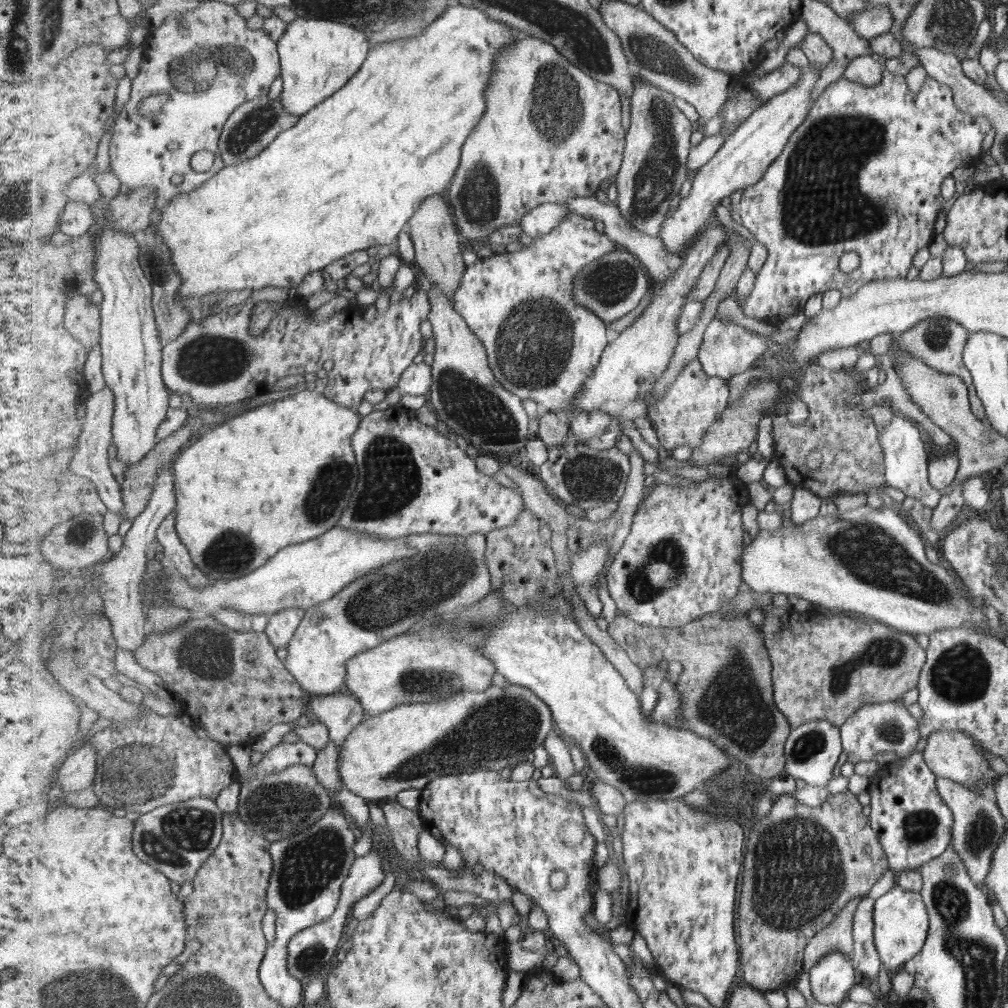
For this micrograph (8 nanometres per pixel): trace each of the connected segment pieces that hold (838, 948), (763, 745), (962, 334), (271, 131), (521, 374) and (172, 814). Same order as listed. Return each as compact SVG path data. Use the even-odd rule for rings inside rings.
M859 897L849 901L835 920L808 942L805 947L805 971L810 971L813 966L833 952L843 952L845 956L853 956L854 918L862 900L864 898Z
M617 610L615 619L609 624L608 631L611 633L611 637L613 637L617 643L619 643L619 645L621 645L628 652L628 654L632 657L632 660L638 663L642 668L653 666L663 660L667 662L675 660L682 665L682 673L678 677L677 684L679 684L679 688L681 688L681 701L683 701L681 709L683 709L685 728L688 728L690 731L695 732L703 738L711 738L713 743L717 742L717 744L719 744L721 748L725 748L729 754L735 754L737 759L739 759L741 763L747 765L750 772L754 774L755 777L759 777L761 780L771 781L772 779L778 779L787 774L785 770L786 745L793 729L791 724L788 722L788 719L776 706L774 698L775 682L773 682L772 674L774 667L772 666L772 660L770 659L770 654L768 653L765 644L763 631L755 622L751 622L751 620L749 620L747 616L743 616L743 614L741 614L741 616L737 616L737 618L723 618L721 614L715 612L704 615L700 619L697 619L688 625L680 626L679 628L655 628L654 626L643 625L632 618L629 618L625 612ZM627 636L635 636L636 645L627 645Z
M940 317L927 318L924 321L917 322L912 329L899 333L897 335L897 344L899 344L897 348L909 350L909 354L913 354L913 358L921 358L921 362L925 362L925 366L931 367L933 371L940 372L943 375L955 375L963 380L964 386L968 387L968 398L973 414L980 420L985 420L983 403L976 396L971 376L963 362L963 350L968 337L968 331L960 323Z
M265 95L263 98L255 98L239 105L228 118L223 134L220 136L220 151L225 166L236 166L263 153L281 133L292 129L299 120L301 116L289 114L285 110L280 97L269 99Z
M571 212L553 228L550 234L537 237L520 252L478 259L466 270L461 286L457 288L456 312L465 319L488 351L488 361L496 378L507 390L538 404L540 410L558 415L573 410L575 398L583 392L589 378L596 372L608 348L607 323L590 309L578 306L572 300L574 281L591 262L621 248L607 235L595 230L593 218Z
M197 798L165 804L142 814L135 820L133 851L150 866L183 883L193 880L215 853L224 836L224 811L209 798Z

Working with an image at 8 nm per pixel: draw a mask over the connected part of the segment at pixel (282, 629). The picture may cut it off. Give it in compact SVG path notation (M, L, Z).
M291 607L270 616L266 633L269 634L273 646L277 646L278 649L287 648L305 615L306 609Z

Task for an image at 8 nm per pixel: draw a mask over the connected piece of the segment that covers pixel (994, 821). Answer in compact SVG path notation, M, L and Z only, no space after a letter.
M945 778L936 779L940 798L951 808L954 824L952 825L951 848L959 855L965 869L974 883L983 884L991 868L992 855L1004 836L1007 821L1000 813L999 807L992 801L977 796L973 791L961 787L959 783Z

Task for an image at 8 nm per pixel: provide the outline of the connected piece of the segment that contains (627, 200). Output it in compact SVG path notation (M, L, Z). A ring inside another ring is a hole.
M639 76L639 81L635 80L635 92L630 104L630 126L626 133L626 149L621 170L616 174L616 188L618 196L616 204L621 210L621 216L627 218L627 222L641 230L641 233L651 237L659 237L661 227L665 224L671 202L675 196L681 192L681 186L685 180L691 179L687 171L687 156L692 146L692 134L696 124L687 119L685 113L675 106L676 95L667 92L653 82L645 80Z

